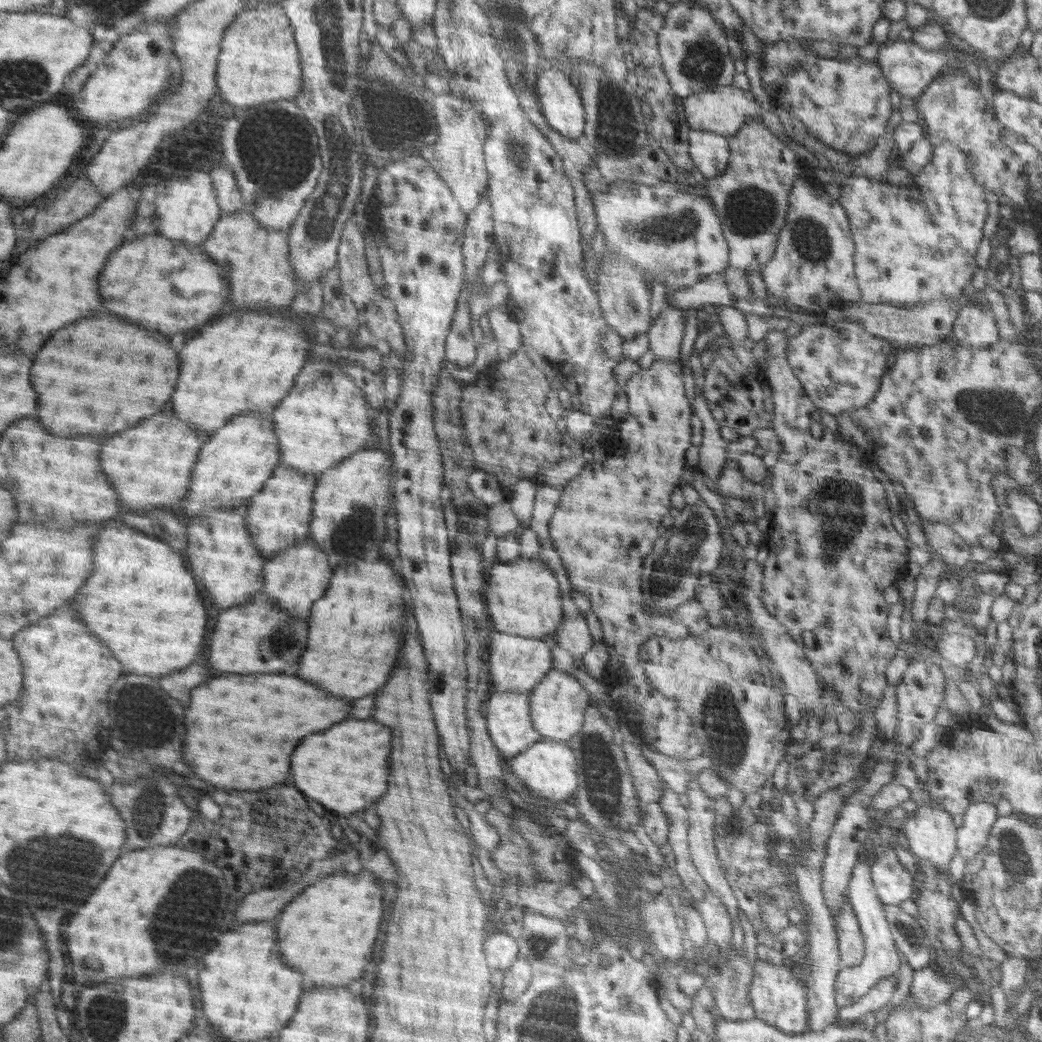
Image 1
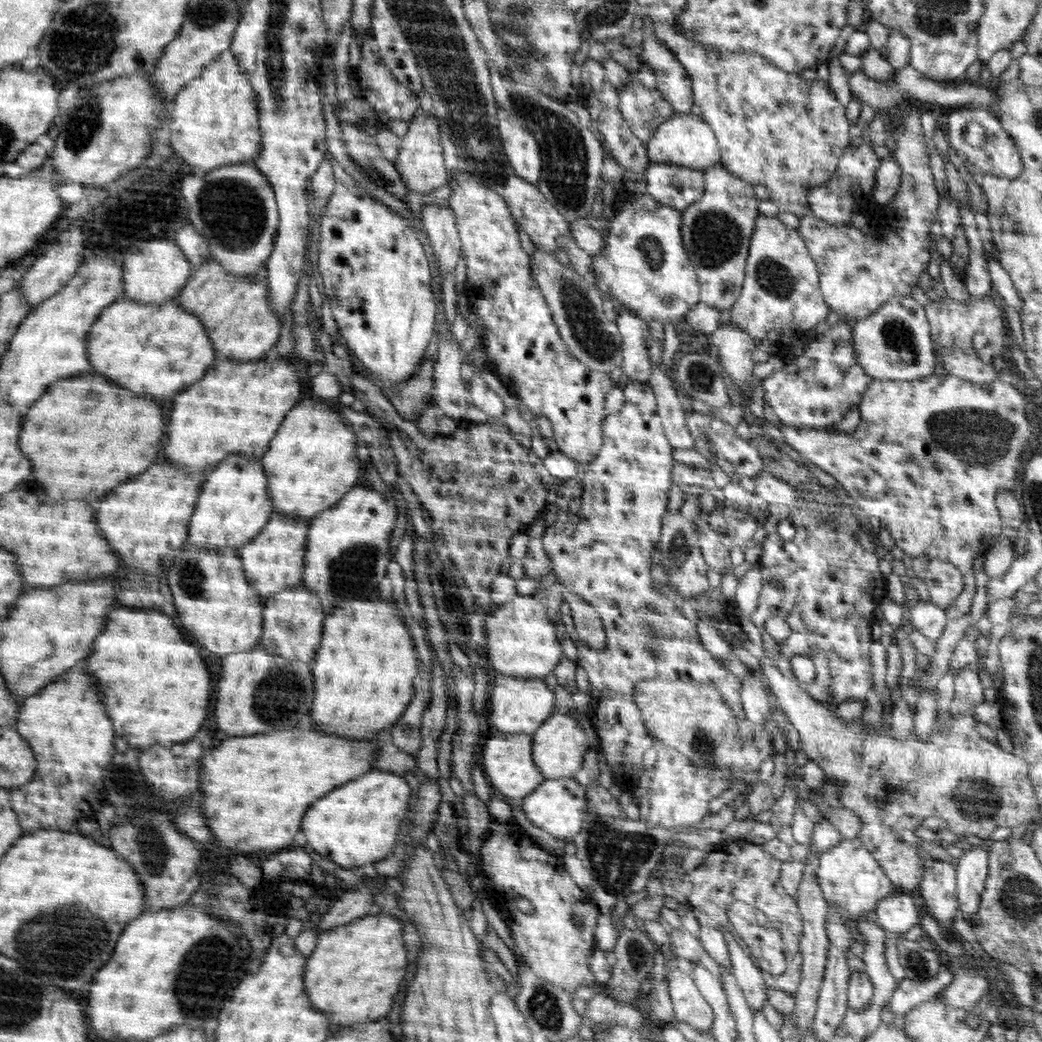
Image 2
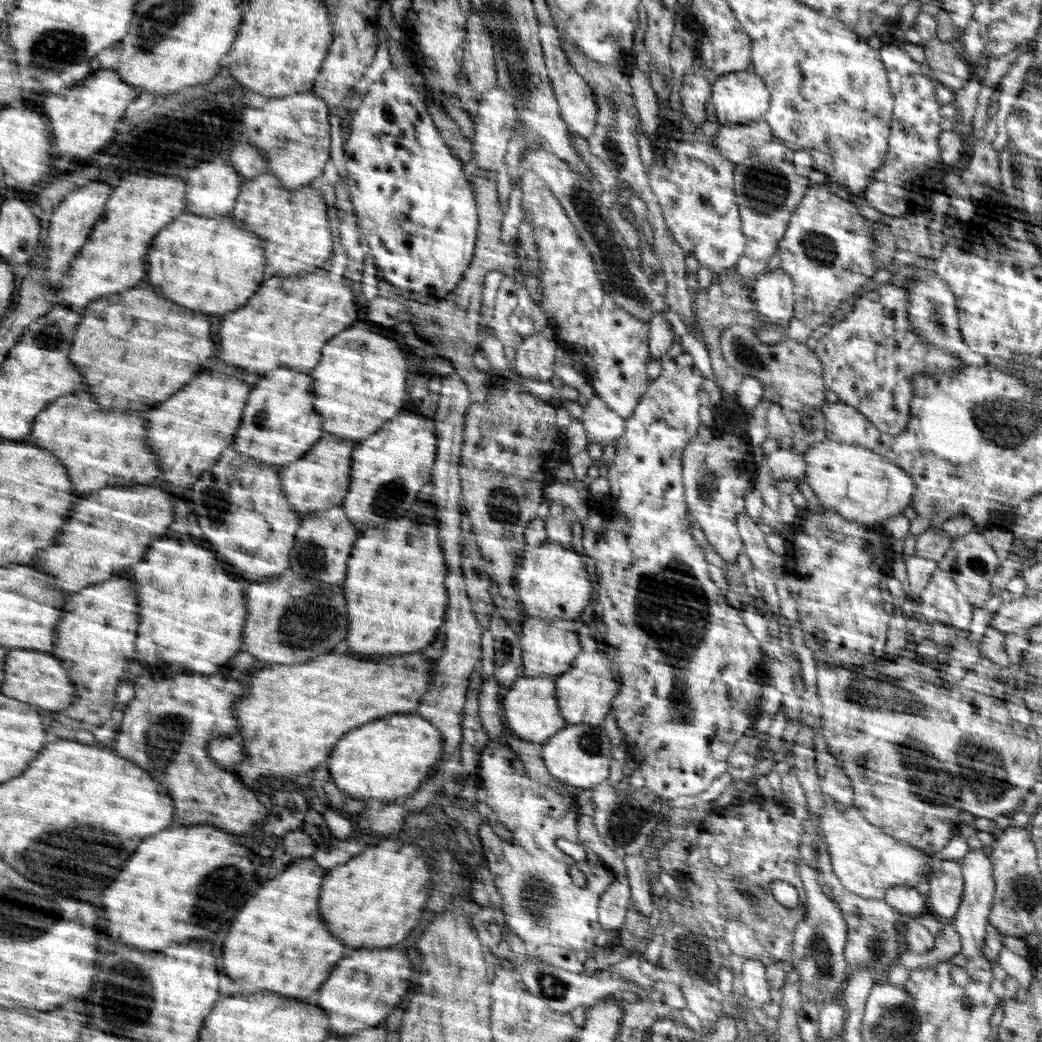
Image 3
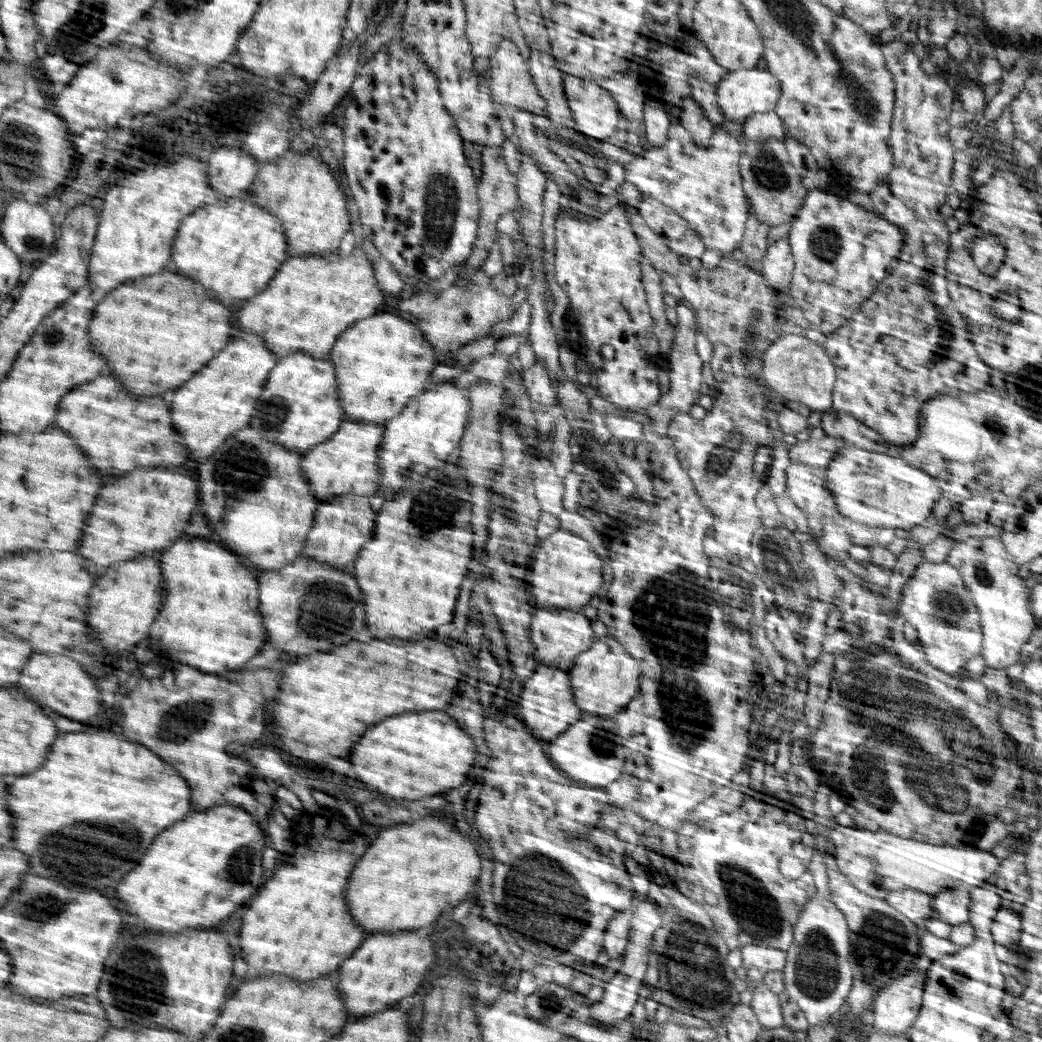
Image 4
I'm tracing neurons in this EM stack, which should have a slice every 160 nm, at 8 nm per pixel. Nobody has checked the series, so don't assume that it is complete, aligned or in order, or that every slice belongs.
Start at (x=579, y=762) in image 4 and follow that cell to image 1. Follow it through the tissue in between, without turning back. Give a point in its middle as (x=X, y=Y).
(x=550, y=768)

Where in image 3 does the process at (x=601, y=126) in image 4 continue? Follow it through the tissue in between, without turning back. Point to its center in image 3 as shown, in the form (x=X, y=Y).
(x=577, y=101)

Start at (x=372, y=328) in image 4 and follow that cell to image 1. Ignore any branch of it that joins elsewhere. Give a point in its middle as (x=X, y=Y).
(x=325, y=419)

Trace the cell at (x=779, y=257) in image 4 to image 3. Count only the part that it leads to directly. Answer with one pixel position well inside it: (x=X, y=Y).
(x=773, y=293)

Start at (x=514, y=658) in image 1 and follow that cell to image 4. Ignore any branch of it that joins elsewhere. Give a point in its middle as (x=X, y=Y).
(x=560, y=636)

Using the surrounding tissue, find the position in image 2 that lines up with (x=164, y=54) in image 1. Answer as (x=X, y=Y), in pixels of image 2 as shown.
(x=113, y=127)

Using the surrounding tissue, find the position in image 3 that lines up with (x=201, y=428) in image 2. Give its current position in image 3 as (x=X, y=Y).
(x=233, y=360)

